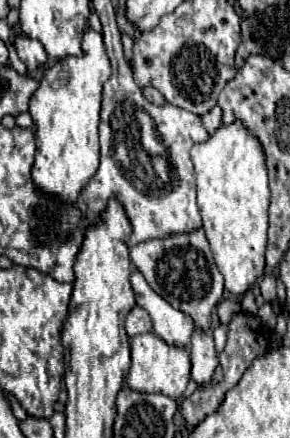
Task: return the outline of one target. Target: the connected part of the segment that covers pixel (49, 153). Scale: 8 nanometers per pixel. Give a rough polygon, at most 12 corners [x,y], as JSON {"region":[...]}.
{"region":[[100,33],[30,99],[32,183],[76,203],[98,169]]}

